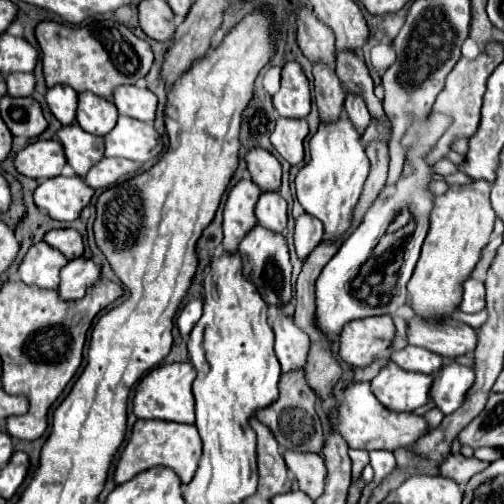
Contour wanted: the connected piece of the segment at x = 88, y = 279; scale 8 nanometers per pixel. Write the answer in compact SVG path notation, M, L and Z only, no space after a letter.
M74 258L60 270L58 296L62 300L80 300L86 296L88 286L100 278L100 266L94 260Z

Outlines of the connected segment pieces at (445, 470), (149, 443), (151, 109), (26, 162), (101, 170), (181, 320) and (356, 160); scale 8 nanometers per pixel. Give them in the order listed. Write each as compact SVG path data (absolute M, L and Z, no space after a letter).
M450 454L440 464L440 476L452 478L458 484L466 484L474 474L482 472L488 466L488 462L482 462L478 458L466 458L462 454Z
M138 420L134 436L130 436L130 442L126 444L126 448L118 458L114 470L114 482L116 484L128 482L136 474L152 466L168 466L178 474L182 484L190 484L192 476L196 474L200 456L202 456L202 440L196 426L186 426L178 422L160 422L160 420Z
M120 86L114 90L112 96L114 106L118 108L120 114L142 120L142 122L152 122L156 114L156 96L148 88L138 88L138 86Z
M36 140L34 144L28 144L24 150L20 150L14 158L16 170L34 180L58 176L64 164L66 156L58 140Z
M102 158L98 164L94 164L94 168L88 170L86 176L82 176L82 180L92 188L110 188L120 178L124 178L136 170L138 170L138 164L132 160Z
M192 298L190 302L184 304L184 308L180 310L178 320L176 320L176 326L178 326L178 330L180 330L182 340L188 340L188 334L190 334L192 326L200 320L200 316L202 316L202 300Z
M340 114L340 120L320 122L318 132L310 138L310 162L298 172L294 184L302 208L324 224L324 240L334 240L348 230L368 170L370 160L352 120L348 120L346 114Z

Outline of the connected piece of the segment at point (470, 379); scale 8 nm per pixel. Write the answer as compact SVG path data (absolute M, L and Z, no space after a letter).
M452 362L436 374L430 388L430 396L444 414L452 414L456 408L460 408L472 384L474 384L474 368Z

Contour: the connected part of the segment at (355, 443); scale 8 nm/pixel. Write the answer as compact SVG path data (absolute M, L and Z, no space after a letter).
M352 382L342 390L338 406L330 412L330 422L350 448L362 450L396 450L400 446L414 444L426 432L426 422L420 416L388 412L388 408L384 408L384 404L380 404L380 400L370 392L368 382Z

